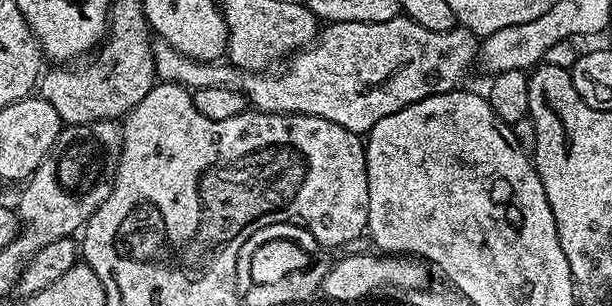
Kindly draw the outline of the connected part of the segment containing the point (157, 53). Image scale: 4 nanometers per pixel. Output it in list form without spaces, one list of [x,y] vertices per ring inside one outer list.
[[[400,16],[384,22],[333,22],[324,25],[311,45],[304,46],[299,53],[291,55],[284,74],[244,73],[222,61],[198,62],[177,52],[177,48],[162,40],[153,45],[153,60],[158,81],[175,82],[192,91],[206,86],[231,86],[246,94],[248,103],[256,110],[264,110],[270,114],[321,116],[321,120],[333,120],[333,124],[341,124],[341,128],[363,136],[373,128],[373,124],[377,124],[377,120],[393,116],[393,112],[417,100],[425,100],[434,94],[444,94],[456,89],[462,83],[459,81],[470,72],[471,65],[476,65],[480,45],[480,39],[472,30],[456,28],[449,32],[429,32],[429,28],[421,28],[421,24],[413,19]]]

